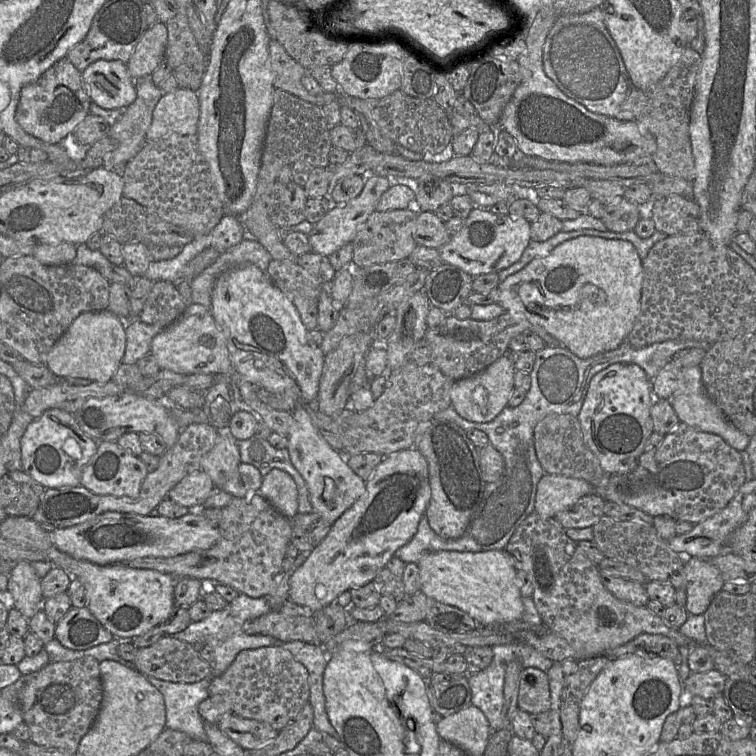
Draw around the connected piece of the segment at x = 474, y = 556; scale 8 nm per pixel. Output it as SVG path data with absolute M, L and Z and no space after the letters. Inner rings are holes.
M505 549L427 552L417 565L421 591L435 601L463 610L477 621L478 626L493 627L522 619L524 605L516 582L517 570Z

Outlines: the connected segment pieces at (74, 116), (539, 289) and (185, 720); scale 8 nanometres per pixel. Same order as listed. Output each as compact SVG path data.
M67 58L52 65L36 81L21 90L16 121L23 130L46 143L60 143L90 113L91 99L86 92L81 72Z
M579 236L557 245L550 254L531 260L499 283L498 304L546 330L557 343L581 359L616 349L626 340L640 311L643 264L626 240Z
M145 676L145 678L151 685L159 690L164 697L166 708L166 728L184 732L193 740L207 741L204 729L204 719L200 715L198 707L203 700L210 696L208 688L213 677L209 676L194 683L170 682L160 680L152 676Z

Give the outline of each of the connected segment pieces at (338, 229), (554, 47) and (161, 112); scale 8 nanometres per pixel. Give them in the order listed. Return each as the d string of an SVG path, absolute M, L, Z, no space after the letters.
M373 175L366 178L361 193L346 204L338 204L330 200L330 211L316 224L309 233L309 243L312 251L323 256L330 256L345 244L352 242L359 228L376 210L377 203L382 194L390 187L390 179L386 176Z
M602 6L585 13L559 15L545 39L542 62L546 75L557 87L588 110L618 120L634 121L639 89L632 83L605 25Z
M177 88L164 94L155 106L146 143L171 134L191 136L197 133L200 116L198 92Z

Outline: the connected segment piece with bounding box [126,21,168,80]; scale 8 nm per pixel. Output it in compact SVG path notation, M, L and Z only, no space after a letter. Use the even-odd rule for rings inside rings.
M159 21L147 28L126 63L134 80L151 75L165 61L167 39L166 24Z

